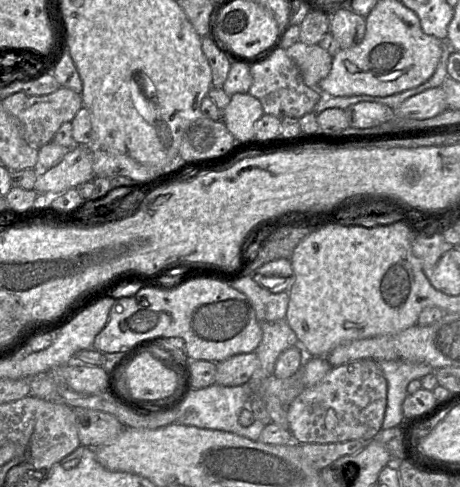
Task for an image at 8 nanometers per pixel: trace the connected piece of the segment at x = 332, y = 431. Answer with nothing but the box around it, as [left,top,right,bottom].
[287,359,387,444]

